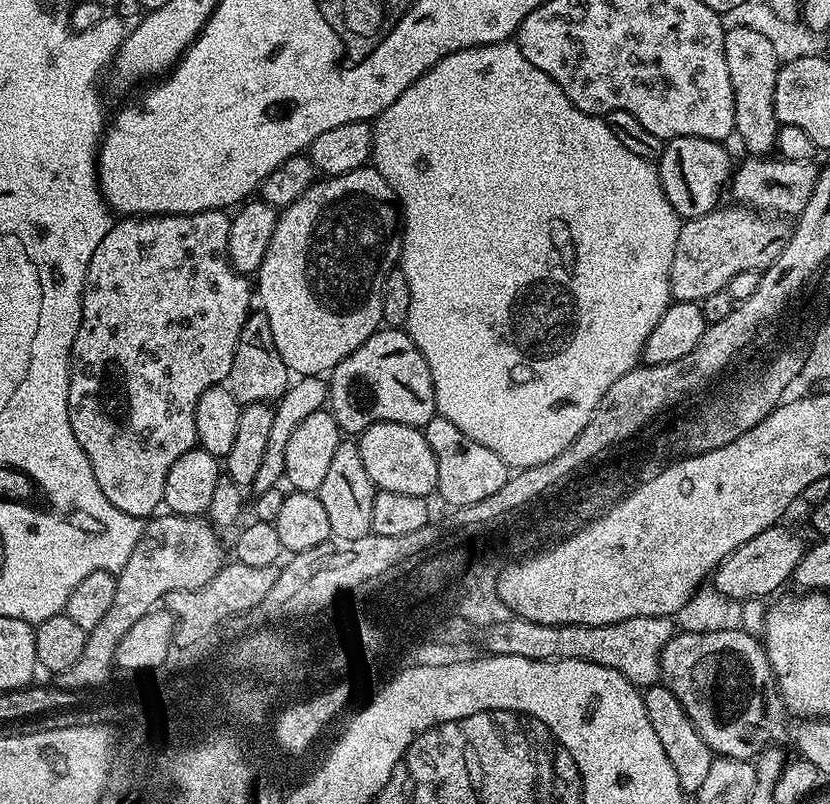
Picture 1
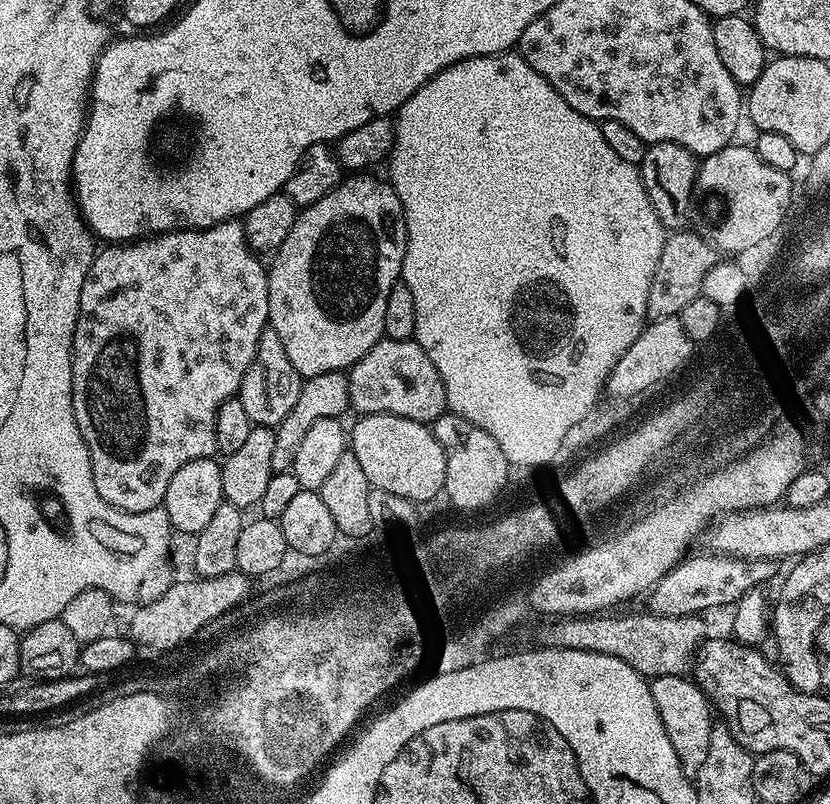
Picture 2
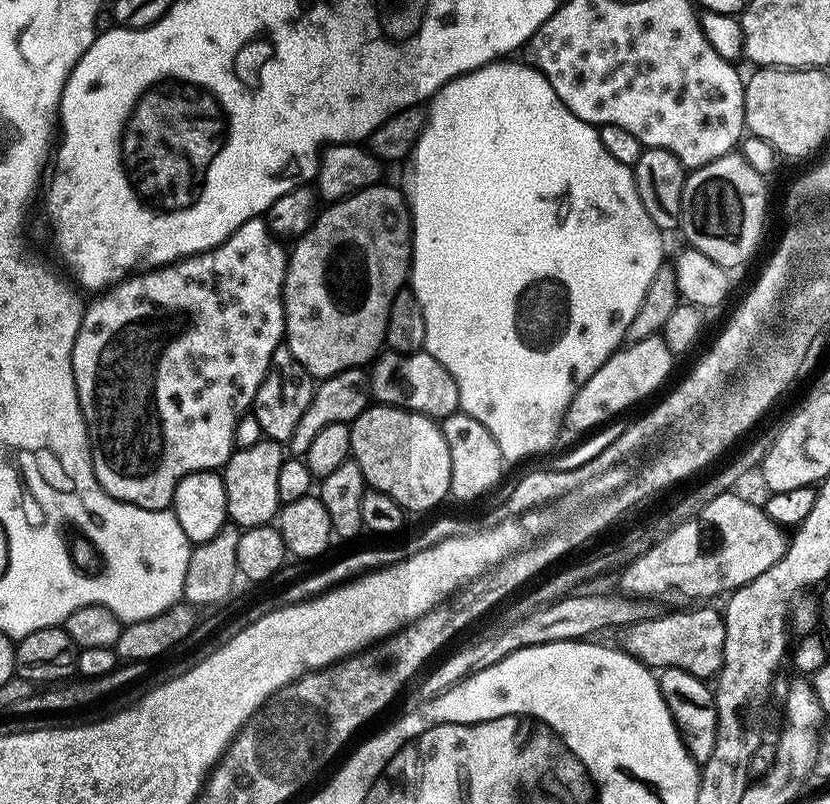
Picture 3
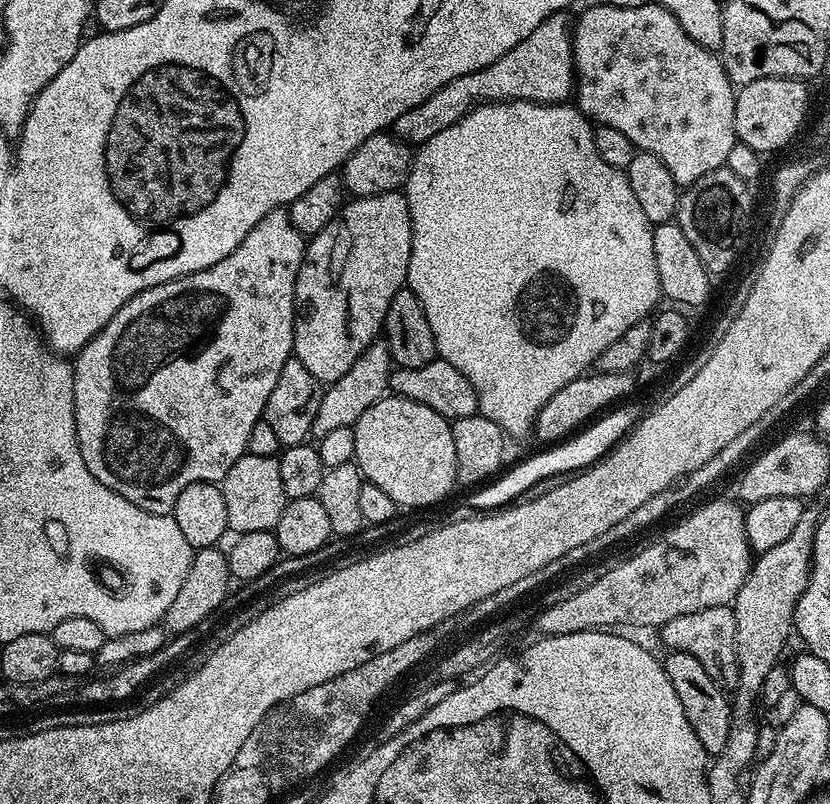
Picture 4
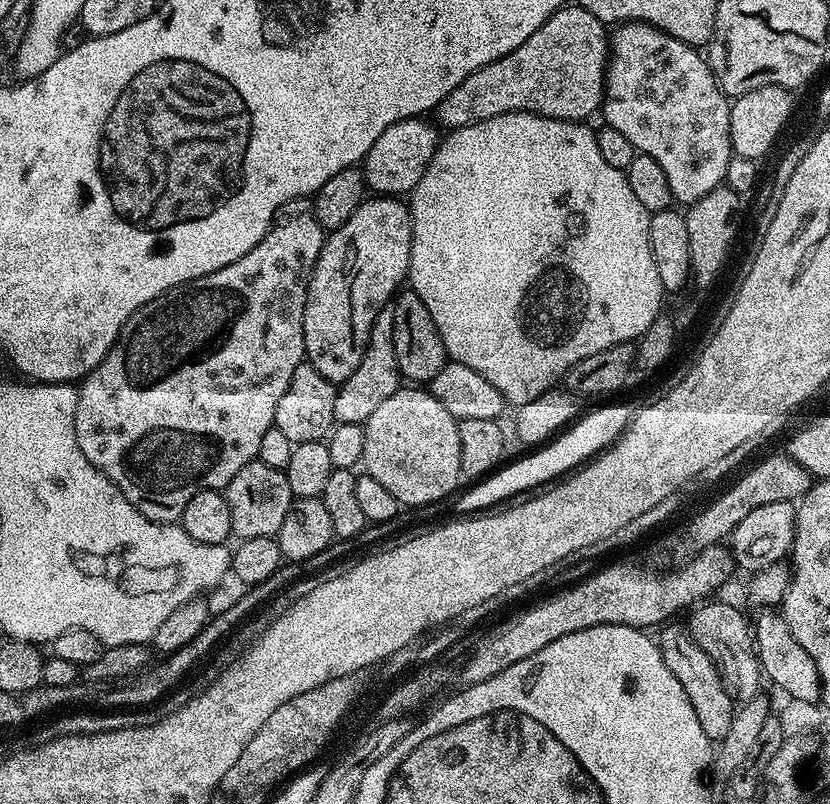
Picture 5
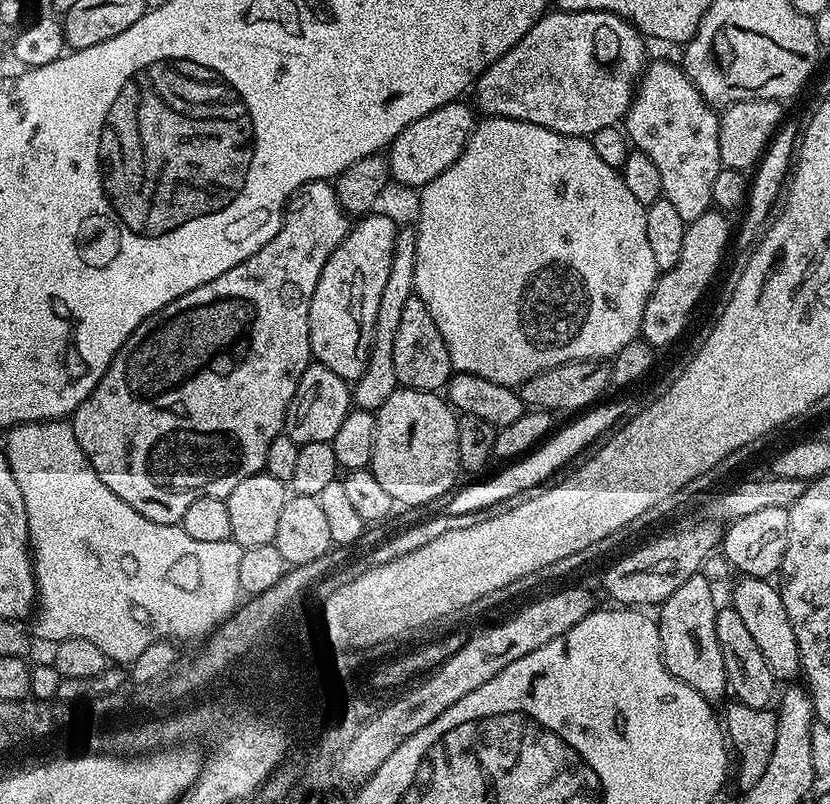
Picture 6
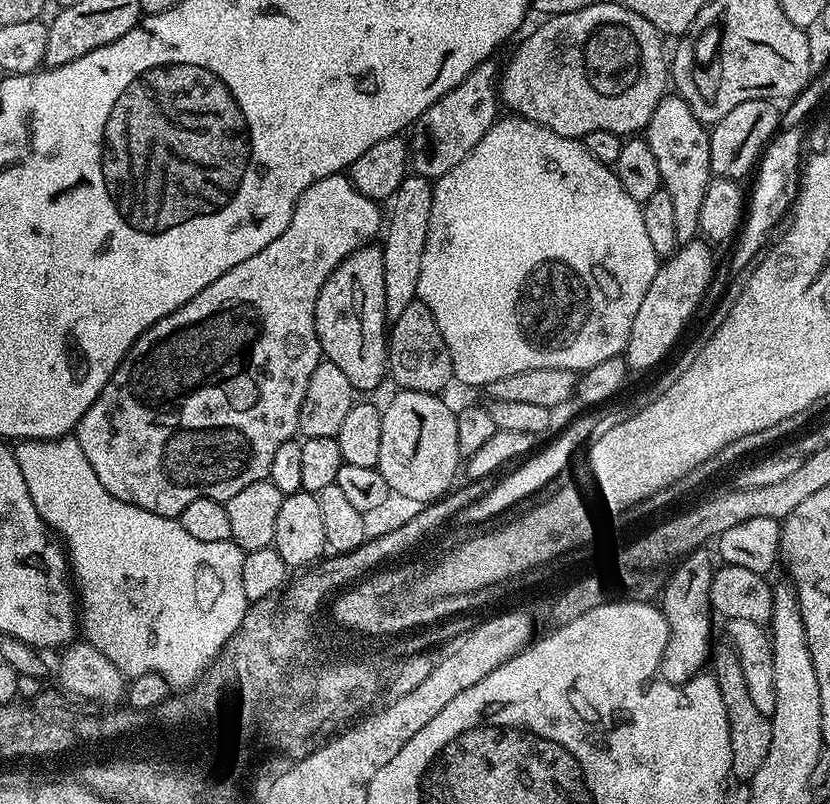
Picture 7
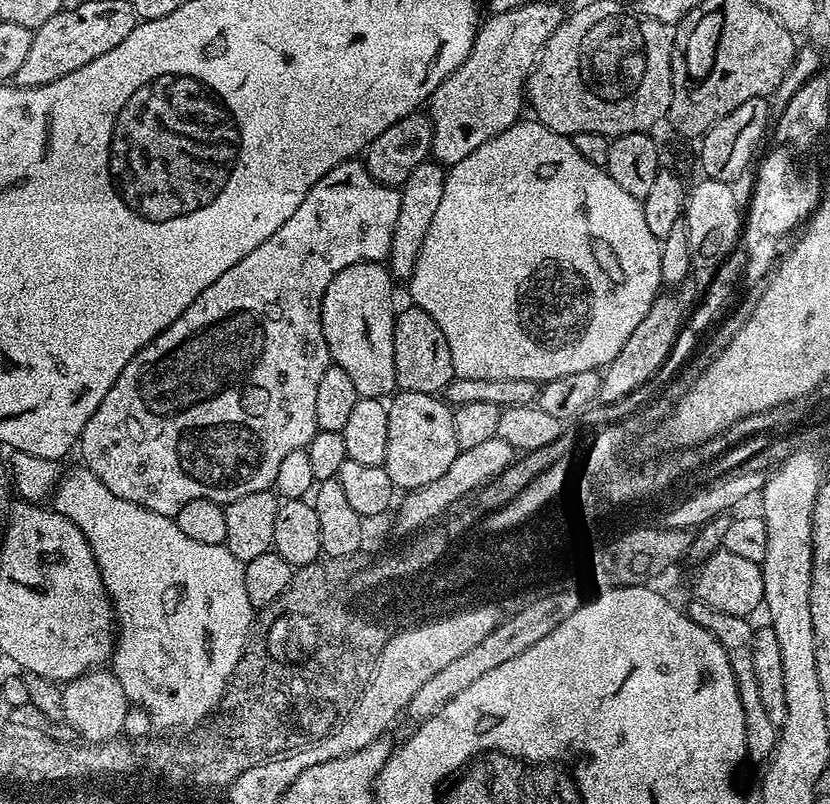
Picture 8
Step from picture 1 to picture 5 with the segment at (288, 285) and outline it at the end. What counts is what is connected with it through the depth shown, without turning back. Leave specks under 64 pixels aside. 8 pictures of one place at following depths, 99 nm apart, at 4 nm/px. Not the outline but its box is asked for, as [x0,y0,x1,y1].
[302,198,412,386]

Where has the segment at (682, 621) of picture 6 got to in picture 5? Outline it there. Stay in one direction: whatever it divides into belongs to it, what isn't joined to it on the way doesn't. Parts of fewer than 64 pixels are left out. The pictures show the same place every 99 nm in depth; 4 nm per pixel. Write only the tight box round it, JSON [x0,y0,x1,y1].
[658,622,734,742]

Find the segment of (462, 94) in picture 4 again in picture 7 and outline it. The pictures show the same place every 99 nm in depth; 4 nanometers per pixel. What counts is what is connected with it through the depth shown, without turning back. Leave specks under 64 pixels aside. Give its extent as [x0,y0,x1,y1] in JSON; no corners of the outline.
[498,2,670,138]

